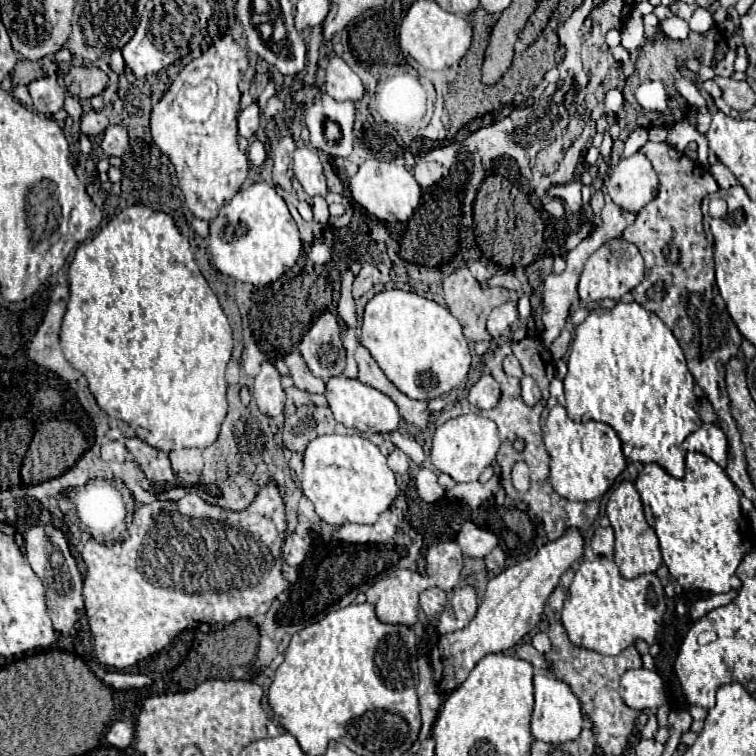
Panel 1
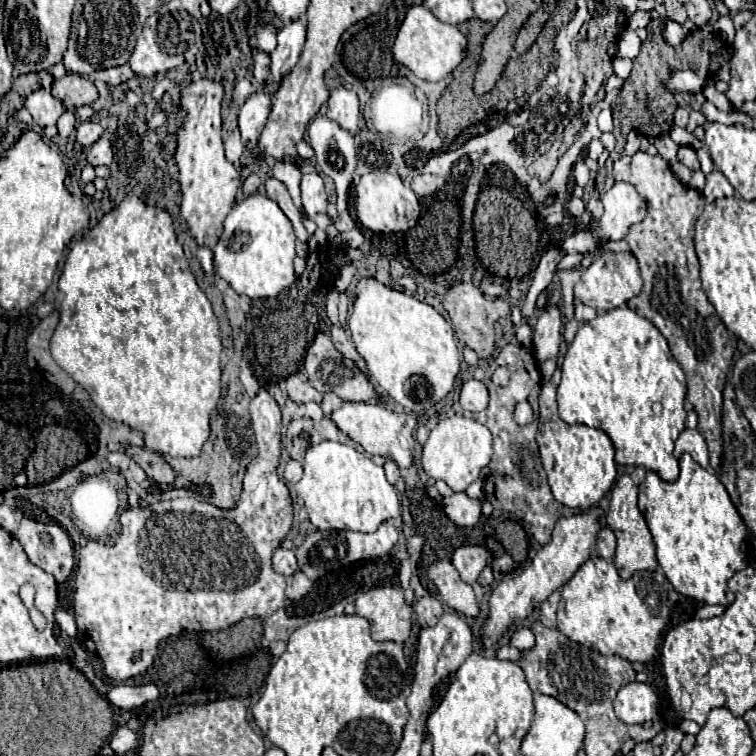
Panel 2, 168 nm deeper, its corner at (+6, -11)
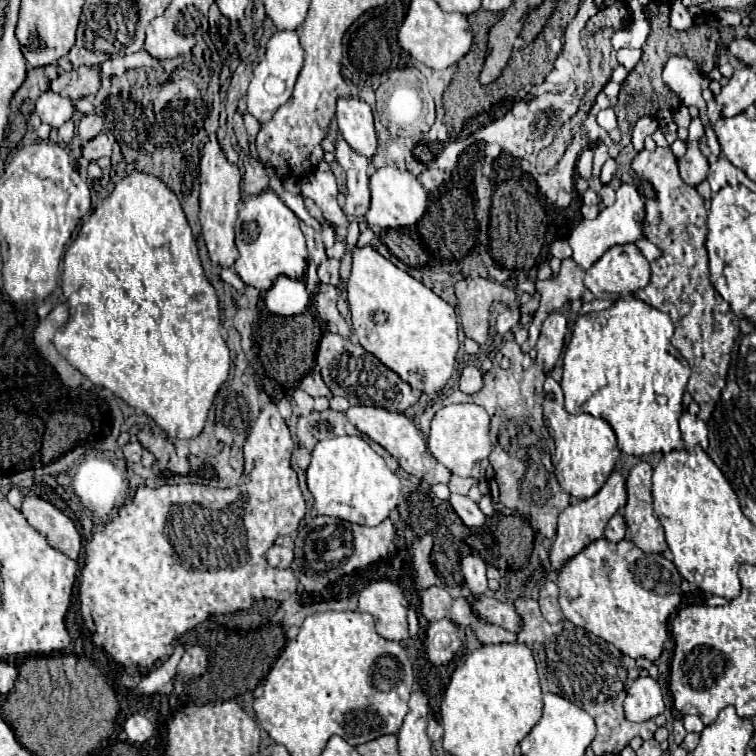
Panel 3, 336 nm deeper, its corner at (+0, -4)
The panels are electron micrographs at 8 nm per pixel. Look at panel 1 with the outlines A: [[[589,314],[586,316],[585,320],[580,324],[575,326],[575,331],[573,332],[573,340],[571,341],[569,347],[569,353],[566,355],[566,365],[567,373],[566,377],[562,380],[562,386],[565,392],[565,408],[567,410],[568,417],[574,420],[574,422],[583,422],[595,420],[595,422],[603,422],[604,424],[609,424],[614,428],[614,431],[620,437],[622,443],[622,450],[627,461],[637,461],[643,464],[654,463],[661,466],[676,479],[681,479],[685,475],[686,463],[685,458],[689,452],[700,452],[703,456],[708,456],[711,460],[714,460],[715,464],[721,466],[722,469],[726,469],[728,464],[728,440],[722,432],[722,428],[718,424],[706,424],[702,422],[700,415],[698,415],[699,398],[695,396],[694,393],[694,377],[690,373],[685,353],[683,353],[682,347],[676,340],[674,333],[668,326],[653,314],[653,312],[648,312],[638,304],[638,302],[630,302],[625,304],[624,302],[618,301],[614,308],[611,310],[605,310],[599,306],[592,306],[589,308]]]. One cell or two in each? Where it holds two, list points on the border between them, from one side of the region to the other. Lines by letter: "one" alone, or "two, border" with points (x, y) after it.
A: two, border (702, 422), (698, 429), (692, 431), (683, 440), (681, 447), (687, 452)

